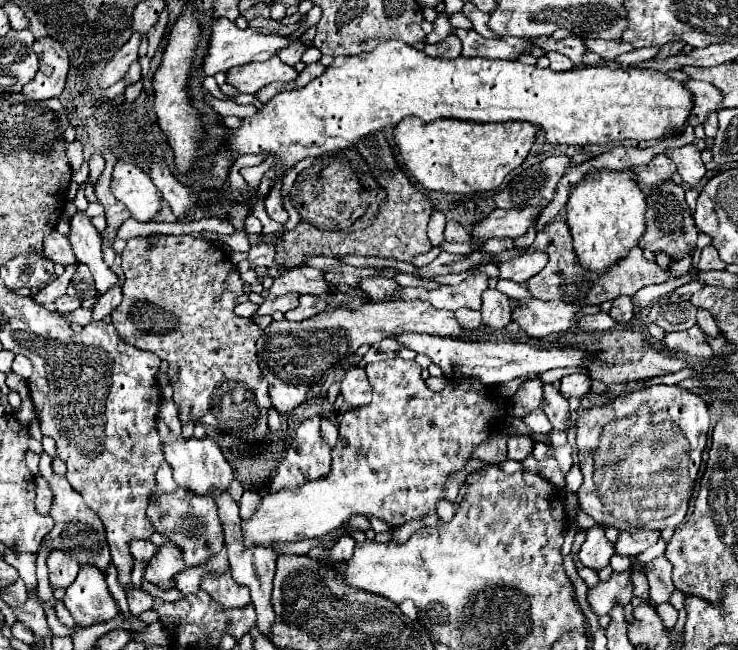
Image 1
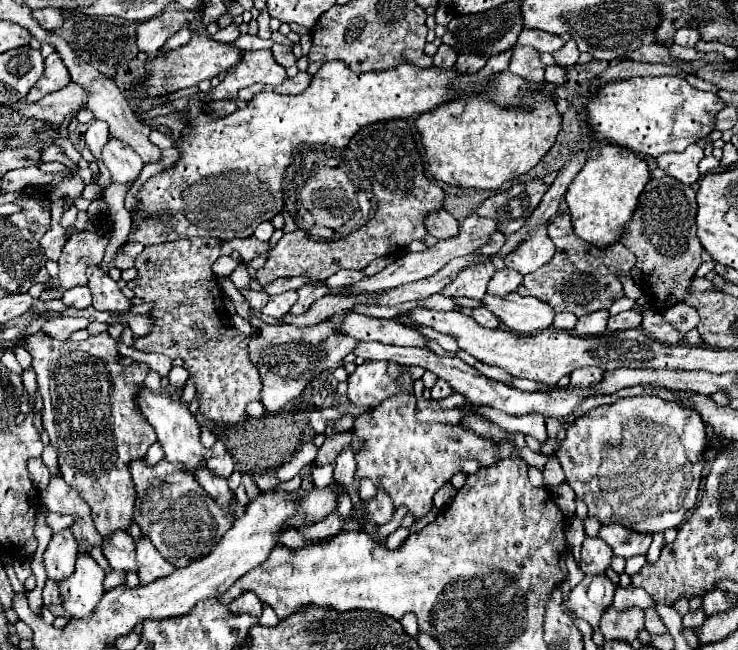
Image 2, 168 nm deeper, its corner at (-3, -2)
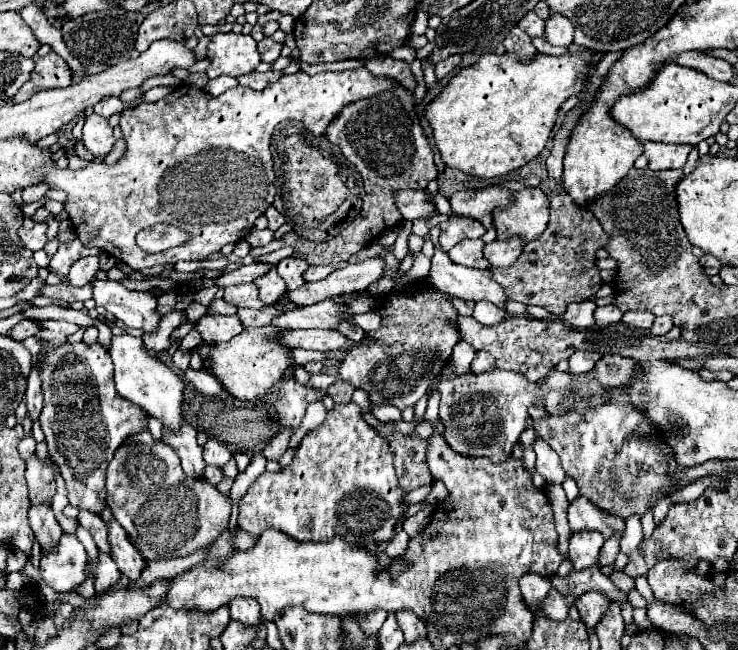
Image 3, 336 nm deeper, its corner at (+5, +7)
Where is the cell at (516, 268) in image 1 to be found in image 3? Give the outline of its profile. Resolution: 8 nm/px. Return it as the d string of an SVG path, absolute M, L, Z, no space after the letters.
M539 188L515 192L515 204L495 212L495 230L499 240L519 238L523 246L537 240L549 222L549 200Z

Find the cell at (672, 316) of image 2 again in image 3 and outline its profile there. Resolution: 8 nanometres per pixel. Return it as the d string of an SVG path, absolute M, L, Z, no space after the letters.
M659 316L659 318L655 318L655 322L653 322L651 334L655 334L655 336L665 336L671 328L673 328L673 318L671 318L671 316Z

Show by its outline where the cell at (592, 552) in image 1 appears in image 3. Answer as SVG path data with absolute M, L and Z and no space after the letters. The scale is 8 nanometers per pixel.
M573 532L569 538L569 558L575 570L595 566L599 560L599 550L605 538L599 532Z

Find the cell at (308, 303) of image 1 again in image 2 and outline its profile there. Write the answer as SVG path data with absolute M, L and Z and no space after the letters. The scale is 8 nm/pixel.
M303 285L303 287L299 287L297 289L297 295L299 295L299 299L297 299L297 303L291 307L291 313L295 313L295 315L301 315L301 313L305 313L307 309L309 309L309 305L313 303L313 301L317 301L319 297L323 297L327 293L327 289L321 285L321 287L315 287L315 285Z

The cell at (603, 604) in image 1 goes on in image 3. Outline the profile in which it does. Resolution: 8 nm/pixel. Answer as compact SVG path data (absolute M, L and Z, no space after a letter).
M551 588L547 594L547 600L543 602L543 614L555 622L561 622L569 616L569 608L575 606L577 596L563 596L559 590Z

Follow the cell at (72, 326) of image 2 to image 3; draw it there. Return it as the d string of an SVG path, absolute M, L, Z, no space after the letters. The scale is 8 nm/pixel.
M21 320L13 330L11 330L11 338L13 340L17 340L17 342L21 342L23 338L27 338L27 336L35 336L35 334L39 334L39 330L41 330L41 326L35 322L35 320Z

